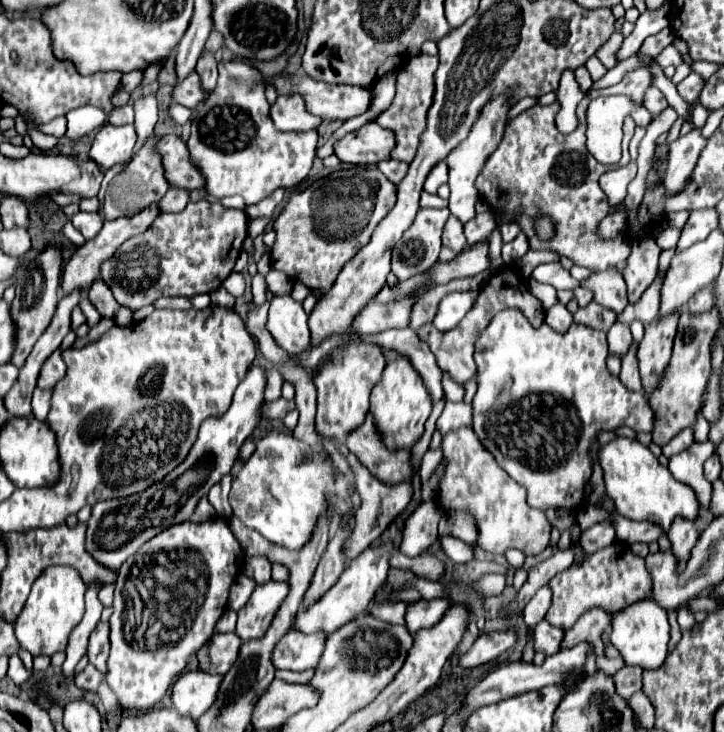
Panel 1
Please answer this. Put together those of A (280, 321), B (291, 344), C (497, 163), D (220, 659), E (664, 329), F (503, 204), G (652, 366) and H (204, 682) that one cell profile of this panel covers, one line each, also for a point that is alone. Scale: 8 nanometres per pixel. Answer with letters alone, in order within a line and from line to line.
A B
C F
D
E G
H

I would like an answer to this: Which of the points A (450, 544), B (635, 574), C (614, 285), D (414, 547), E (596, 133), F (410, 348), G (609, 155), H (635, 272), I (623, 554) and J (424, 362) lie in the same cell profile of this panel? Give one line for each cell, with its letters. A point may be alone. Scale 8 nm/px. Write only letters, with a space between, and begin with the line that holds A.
A
B I
C
D
E G
F J
H

